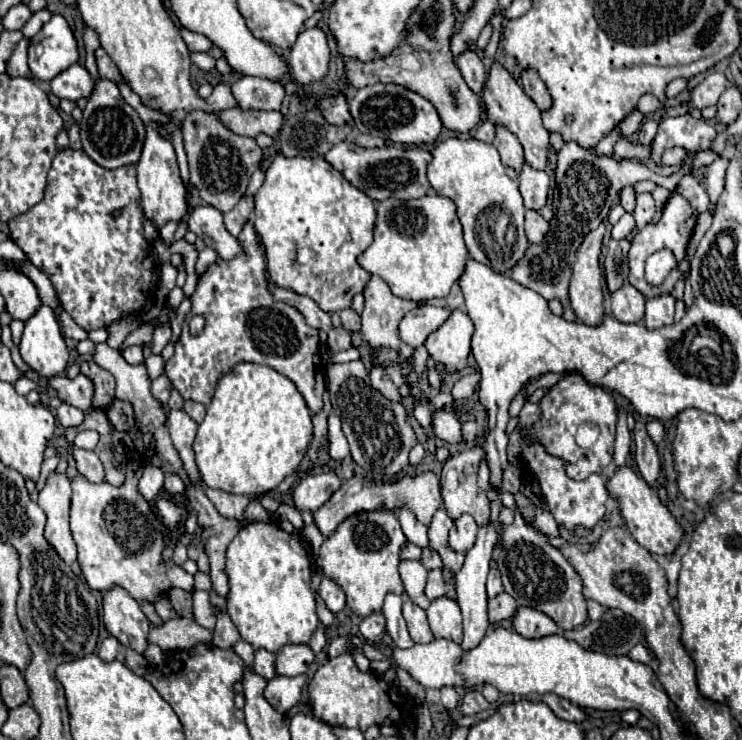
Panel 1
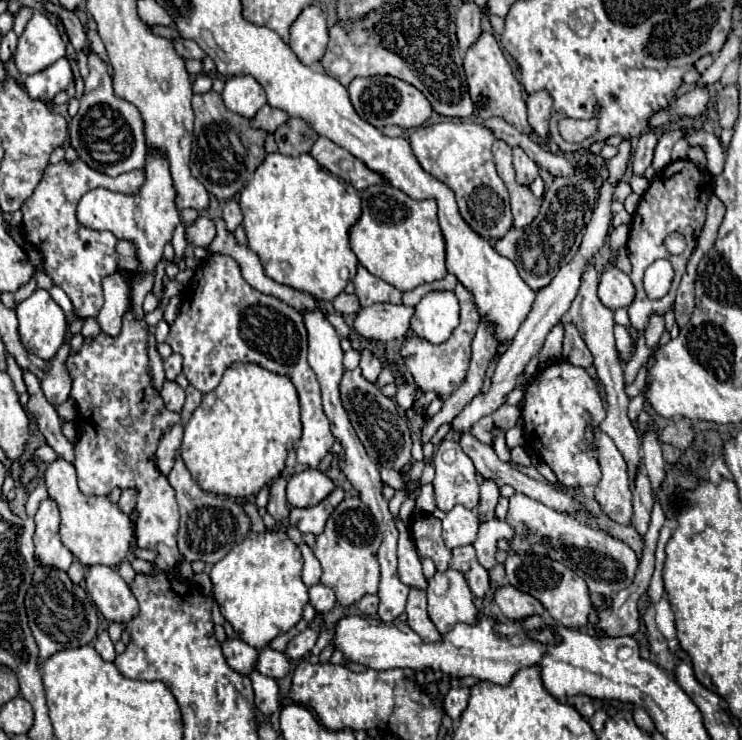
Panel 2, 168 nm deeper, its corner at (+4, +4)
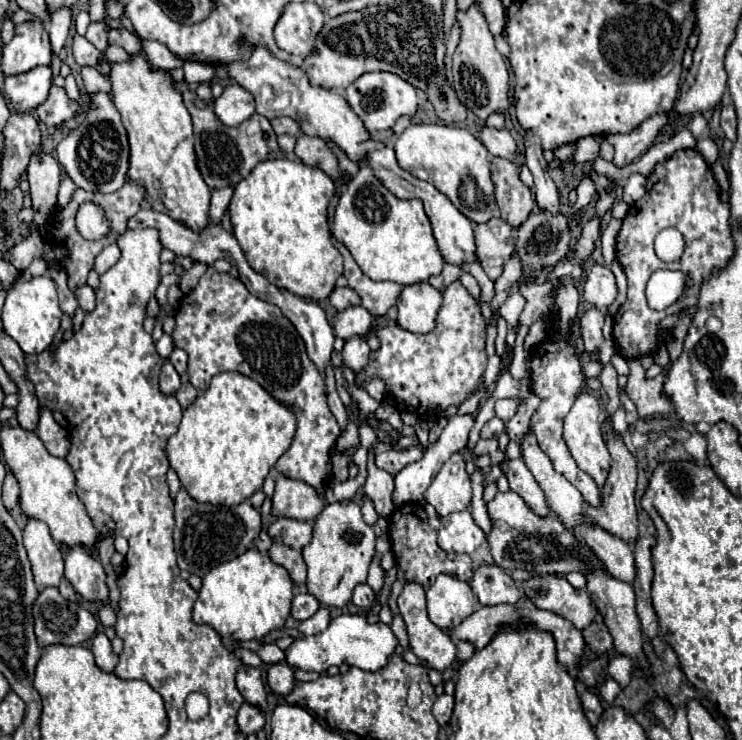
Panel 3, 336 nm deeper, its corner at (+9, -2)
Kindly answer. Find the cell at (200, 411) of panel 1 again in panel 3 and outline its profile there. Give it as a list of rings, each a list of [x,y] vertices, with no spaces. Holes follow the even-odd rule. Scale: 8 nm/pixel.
[[[181,384],[181,388],[175,392],[175,398],[179,400],[181,408],[187,408],[197,396],[197,388],[193,384]]]

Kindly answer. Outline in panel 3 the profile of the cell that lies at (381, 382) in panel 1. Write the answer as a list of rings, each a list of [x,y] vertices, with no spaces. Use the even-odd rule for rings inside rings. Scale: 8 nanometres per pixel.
[[[353,336],[345,340],[343,346],[343,358],[345,364],[355,372],[355,368],[363,368],[363,364],[367,364],[367,356],[371,354],[367,342],[363,336]]]

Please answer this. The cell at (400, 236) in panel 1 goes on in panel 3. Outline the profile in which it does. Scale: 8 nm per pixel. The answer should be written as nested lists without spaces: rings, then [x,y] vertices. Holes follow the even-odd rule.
[[[361,166],[343,190],[335,208],[333,236],[347,246],[359,268],[373,280],[391,280],[407,286],[425,282],[443,268],[443,256],[423,210],[423,202],[417,198],[397,198],[371,174],[369,166]]]

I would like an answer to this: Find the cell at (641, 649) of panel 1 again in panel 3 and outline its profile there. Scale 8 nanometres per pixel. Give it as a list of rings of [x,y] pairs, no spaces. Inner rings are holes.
[[[616,655],[607,667],[607,674],[611,676],[623,689],[631,680],[631,670],[634,661],[626,656]]]

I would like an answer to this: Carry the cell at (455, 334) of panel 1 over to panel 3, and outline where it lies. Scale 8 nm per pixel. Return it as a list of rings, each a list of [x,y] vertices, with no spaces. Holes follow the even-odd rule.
[[[429,282],[405,286],[397,298],[397,324],[409,332],[429,332],[435,328],[435,312],[443,296]]]

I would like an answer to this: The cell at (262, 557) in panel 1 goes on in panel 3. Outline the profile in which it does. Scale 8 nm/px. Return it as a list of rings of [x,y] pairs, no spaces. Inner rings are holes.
[[[251,548],[231,562],[213,568],[199,590],[197,602],[193,606],[193,622],[207,624],[221,636],[231,636],[235,640],[261,640],[271,630],[283,628],[291,612],[293,584],[287,580],[287,572],[279,568],[267,554]]]

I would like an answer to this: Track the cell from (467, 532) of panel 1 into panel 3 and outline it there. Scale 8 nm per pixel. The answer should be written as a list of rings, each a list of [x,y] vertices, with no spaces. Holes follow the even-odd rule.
[[[469,510],[453,512],[441,518],[441,524],[439,546],[445,552],[473,554],[485,542],[485,532],[475,524]]]

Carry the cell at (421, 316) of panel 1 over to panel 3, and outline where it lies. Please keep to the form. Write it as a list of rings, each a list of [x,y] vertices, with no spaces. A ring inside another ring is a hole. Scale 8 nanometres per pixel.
[[[351,306],[333,316],[333,332],[335,336],[347,340],[347,336],[365,336],[375,318],[363,306]]]

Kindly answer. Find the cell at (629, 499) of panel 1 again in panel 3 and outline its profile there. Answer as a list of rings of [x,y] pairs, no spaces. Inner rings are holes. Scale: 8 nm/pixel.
[[[579,392],[569,414],[563,418],[563,440],[565,440],[573,460],[577,462],[577,466],[583,472],[587,472],[597,482],[599,488],[603,488],[603,484],[607,480],[607,472],[611,468],[611,456],[601,438],[599,418],[601,418],[601,406],[599,406],[597,396],[593,396],[591,392]]]

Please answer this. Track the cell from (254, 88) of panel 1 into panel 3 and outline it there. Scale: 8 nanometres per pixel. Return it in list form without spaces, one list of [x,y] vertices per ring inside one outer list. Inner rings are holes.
[[[231,84],[215,100],[215,114],[225,126],[239,126],[255,112],[253,96],[239,84]]]

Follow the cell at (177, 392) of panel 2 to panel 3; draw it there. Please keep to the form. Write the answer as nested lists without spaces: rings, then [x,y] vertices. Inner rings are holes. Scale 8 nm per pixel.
[[[165,360],[163,368],[161,368],[159,386],[161,386],[161,392],[165,392],[165,394],[175,394],[179,388],[179,374],[169,360]]]

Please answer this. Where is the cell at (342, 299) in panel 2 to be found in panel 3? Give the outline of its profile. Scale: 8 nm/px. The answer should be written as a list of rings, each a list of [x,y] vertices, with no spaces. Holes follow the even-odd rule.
[[[345,286],[345,288],[335,288],[335,290],[331,292],[329,300],[331,300],[331,304],[333,304],[337,310],[343,310],[343,308],[349,308],[349,306],[359,306],[359,304],[361,304],[359,294],[357,294],[353,288],[349,288],[349,286]]]

